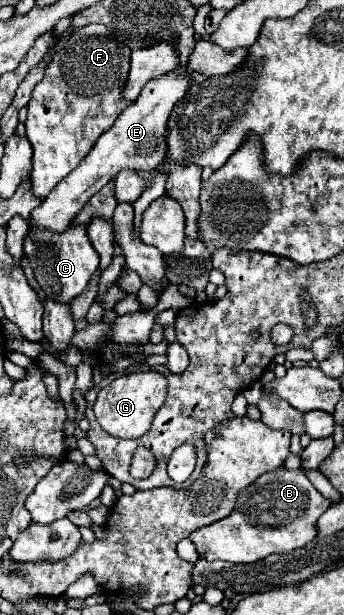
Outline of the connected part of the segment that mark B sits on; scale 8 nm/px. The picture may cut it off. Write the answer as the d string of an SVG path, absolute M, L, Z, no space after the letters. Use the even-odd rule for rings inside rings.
M280 467L278 471L266 473L256 483L246 487L240 493L234 513L230 517L226 517L218 523L212 523L210 527L202 527L200 531L192 531L190 541L196 545L196 553L206 561L222 559L222 561L230 561L230 563L254 563L272 553L290 553L294 549L304 547L306 543L310 543L316 537L316 519L326 511L326 501L328 499L308 481L304 471L300 471L300 469L286 471L284 467ZM262 519L286 519L286 523L264 525Z

